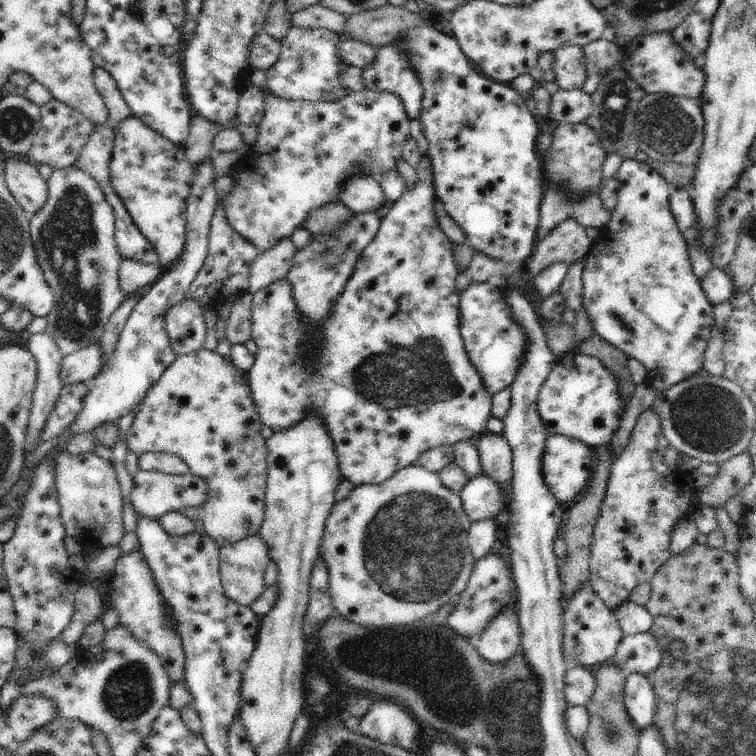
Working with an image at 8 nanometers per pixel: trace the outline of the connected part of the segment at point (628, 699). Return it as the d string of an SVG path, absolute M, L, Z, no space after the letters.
M632 673L626 679L624 691L625 707L632 721L641 732L654 722L655 692L645 675Z

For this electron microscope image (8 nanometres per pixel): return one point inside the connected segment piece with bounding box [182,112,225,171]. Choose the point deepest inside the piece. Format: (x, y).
(196, 147)

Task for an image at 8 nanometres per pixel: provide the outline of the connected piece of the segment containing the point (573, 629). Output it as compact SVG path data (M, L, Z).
M589 580L584 581L565 602L563 627L563 660L574 662L576 667L600 666L602 662L610 660L624 636L615 617L615 611L610 610L602 602Z

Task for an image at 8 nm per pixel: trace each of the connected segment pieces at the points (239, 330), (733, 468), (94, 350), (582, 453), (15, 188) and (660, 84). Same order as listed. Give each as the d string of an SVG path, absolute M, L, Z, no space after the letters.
M245 292L235 301L226 321L225 338L232 345L244 345L250 339L252 328L252 301L253 294Z
M744 451L743 453L734 455L726 462L719 465L720 470L717 477L708 486L702 487L700 492L700 502L709 507L724 507L726 500L731 496L739 496L742 487L751 479L753 475L753 466L751 456Z
M99 342L82 350L67 354L60 361L59 377L62 386L88 384L101 372L102 349Z
M551 435L545 444L542 472L545 484L552 496L560 505L572 505L572 500L577 500L584 492L584 486L590 478L590 464L592 464L592 456L596 451L592 450L579 440L568 438L566 435Z
M5 157L5 183L16 202L27 215L35 215L46 202L48 185L34 163L26 162L26 157Z
M669 32L650 33L632 39L627 45L621 44L625 57L618 64L647 92L662 93L672 96L686 97L687 99L700 99L705 85L705 74L682 47L679 47Z

